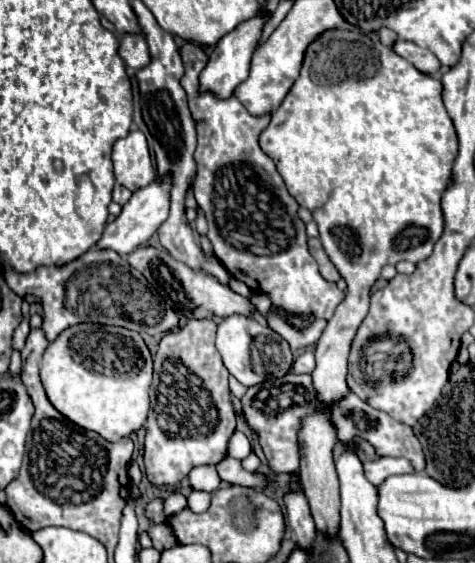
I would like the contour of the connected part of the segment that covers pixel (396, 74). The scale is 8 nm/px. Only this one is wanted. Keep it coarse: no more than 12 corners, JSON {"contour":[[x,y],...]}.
{"contour":[[325,32],[259,144],[347,282],[297,434],[339,530],[331,406],[381,268],[429,258],[459,148],[441,80]]}

